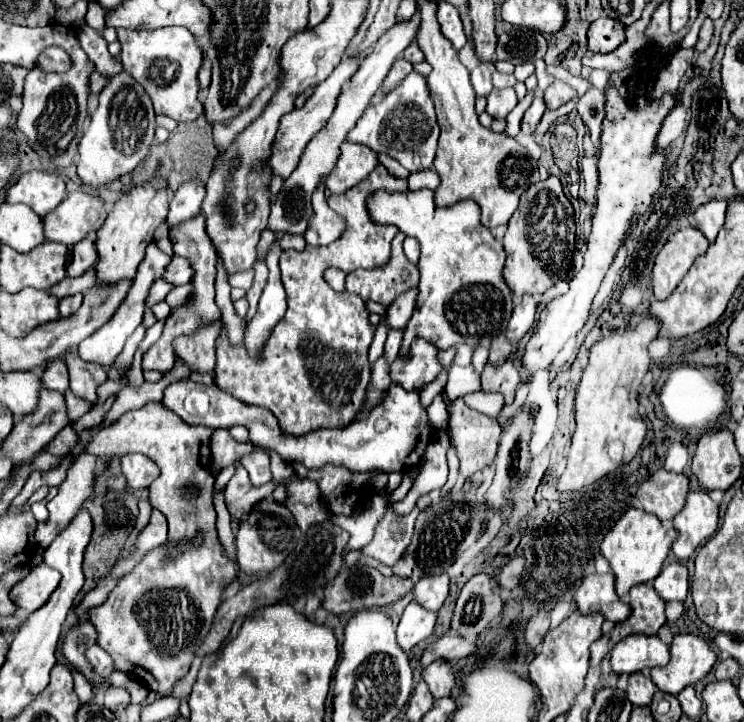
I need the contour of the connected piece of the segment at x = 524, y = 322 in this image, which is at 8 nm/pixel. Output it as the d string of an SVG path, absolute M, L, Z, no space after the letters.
M522 296L520 302L514 306L512 318L506 328L506 336L512 344L516 344L534 326L536 310L538 310L538 302L534 300L534 296Z

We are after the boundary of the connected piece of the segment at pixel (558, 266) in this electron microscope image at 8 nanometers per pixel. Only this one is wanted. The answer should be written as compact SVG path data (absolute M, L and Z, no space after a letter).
M550 176L542 182L532 184L508 222L508 230L504 236L506 248L506 266L504 280L514 292L516 298L522 294L542 294L554 280L564 278L570 270L570 260L576 242L576 224L574 224L574 208L562 192L562 184L558 178Z

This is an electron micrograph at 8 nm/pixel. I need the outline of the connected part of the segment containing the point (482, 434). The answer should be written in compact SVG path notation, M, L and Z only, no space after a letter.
M442 390L440 396L446 402L448 414L450 414L450 422L448 422L448 438L450 438L450 446L456 450L456 456L460 460L460 478L470 480L476 472L482 472L486 466L490 466L496 458L496 448L500 444L500 422L494 418L488 418L476 410L472 410L470 406L466 406L466 402L462 398L450 400L448 394Z

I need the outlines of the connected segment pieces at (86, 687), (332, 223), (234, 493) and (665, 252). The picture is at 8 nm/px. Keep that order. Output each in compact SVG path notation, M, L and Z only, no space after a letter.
M72 671L74 690L79 698L80 705L87 704L92 698L92 687L85 676L77 671Z
M326 176L320 180L316 192L312 194L312 220L308 222L308 228L304 232L306 242L314 246L326 246L334 242L344 230L344 220L326 204L324 188Z
M238 466L234 476L230 478L230 482L226 484L226 504L228 504L228 510L232 512L232 528L236 528L242 514L248 512L252 508L252 504L271 498L276 484L284 484L284 482L282 480L270 480L268 484L254 488L248 482L246 470L242 466Z
M686 226L680 228L658 252L656 264L652 270L652 288L656 300L666 300L672 290L680 284L688 268L698 256L708 250L708 240L702 232Z

